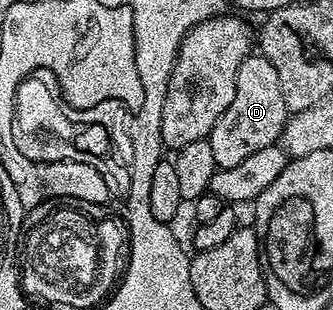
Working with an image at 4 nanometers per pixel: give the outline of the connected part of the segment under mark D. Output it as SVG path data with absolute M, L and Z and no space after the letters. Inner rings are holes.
M262 53L247 55L245 61L241 61L241 69L237 69L237 89L233 93L233 102L229 104L229 109L225 109L225 113L221 113L209 136L216 168L232 167L245 161L245 157L252 153L276 146L288 118L277 69L273 69L271 62Z

